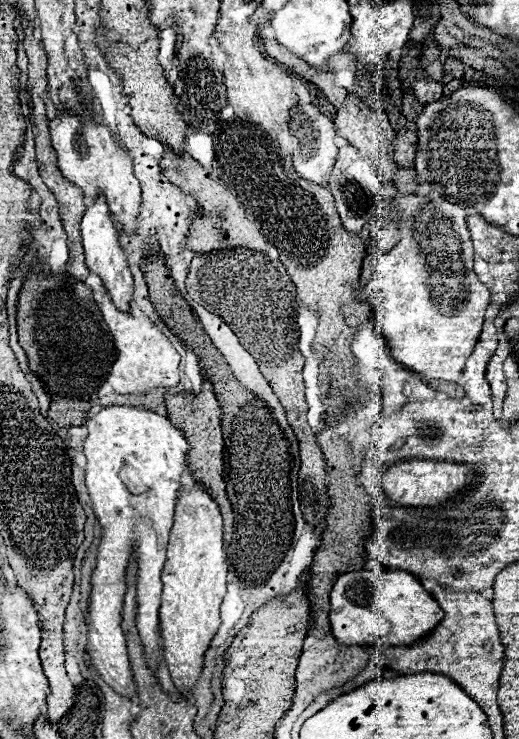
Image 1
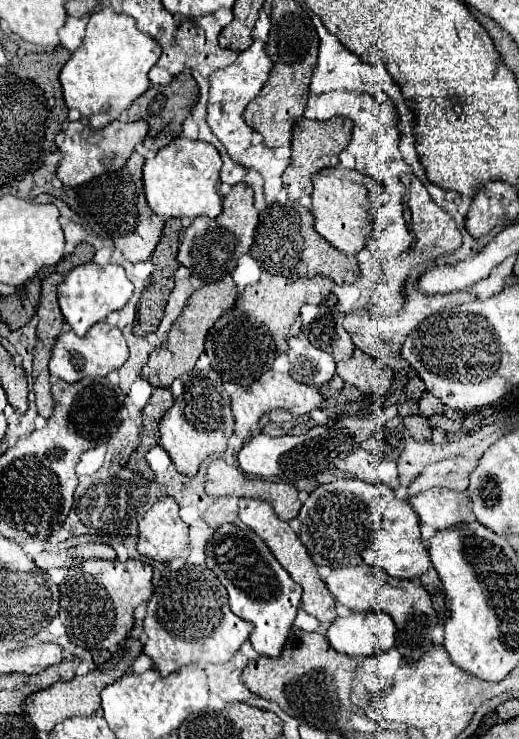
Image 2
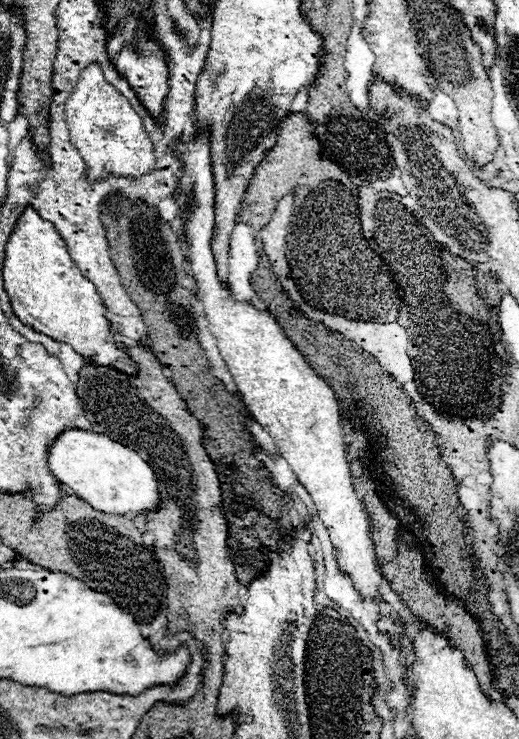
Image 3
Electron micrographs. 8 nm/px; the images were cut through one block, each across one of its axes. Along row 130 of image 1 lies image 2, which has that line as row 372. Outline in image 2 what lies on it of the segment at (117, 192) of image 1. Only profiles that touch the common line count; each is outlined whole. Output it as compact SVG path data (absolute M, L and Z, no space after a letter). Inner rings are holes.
M98 322L90 328L90 332L80 338L74 332L64 332L58 336L52 358L50 358L50 374L66 380L66 382L78 382L86 376L108 376L108 372L118 370L128 360L128 346L118 328L108 326L106 322Z

